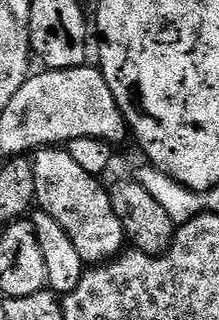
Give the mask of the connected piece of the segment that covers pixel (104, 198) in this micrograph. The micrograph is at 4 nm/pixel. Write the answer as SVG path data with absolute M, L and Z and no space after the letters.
M49 146L39 149L31 157L34 166L34 190L36 191L35 207L39 211L50 214L66 234L70 234L70 242L78 249L78 254L82 254L85 265L95 266L103 264L117 256L126 248L126 237L122 230L122 222L118 222L118 214L114 214L114 206L110 206L110 194L105 185L100 185L101 181L95 176L86 174L74 158L63 147Z

